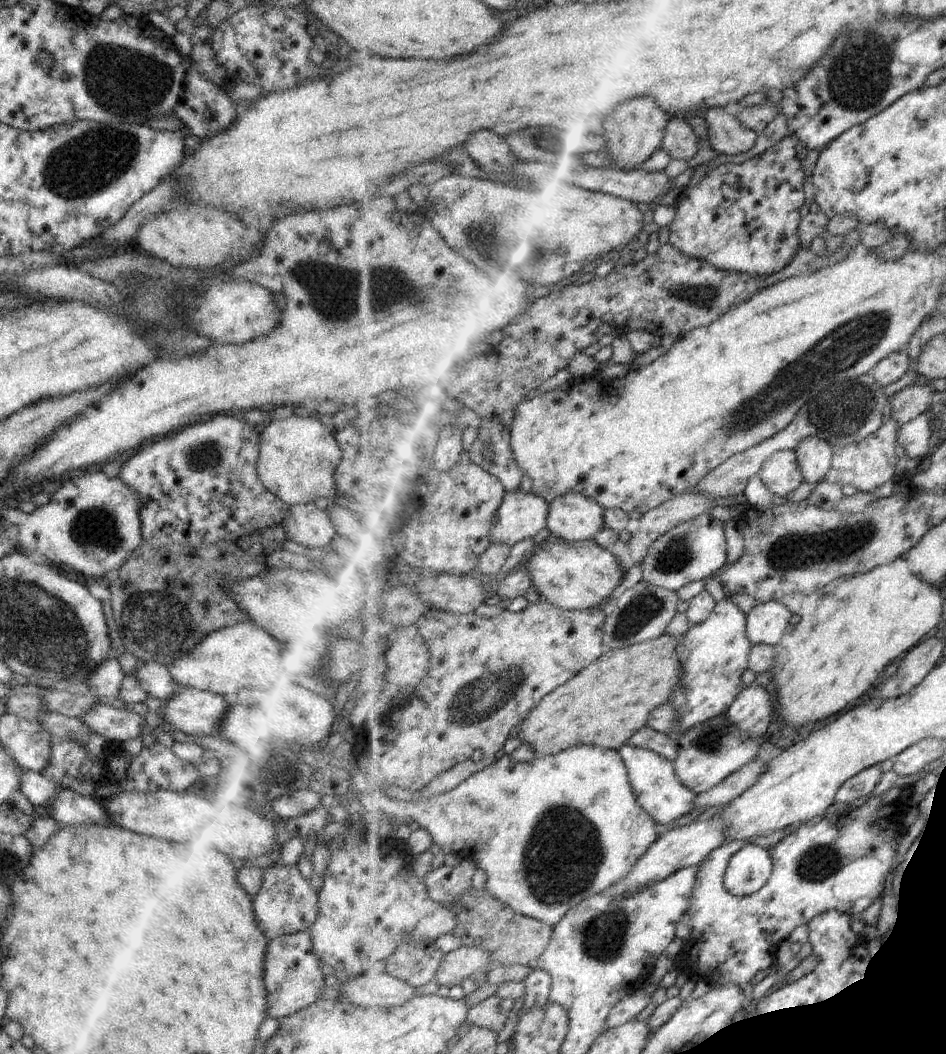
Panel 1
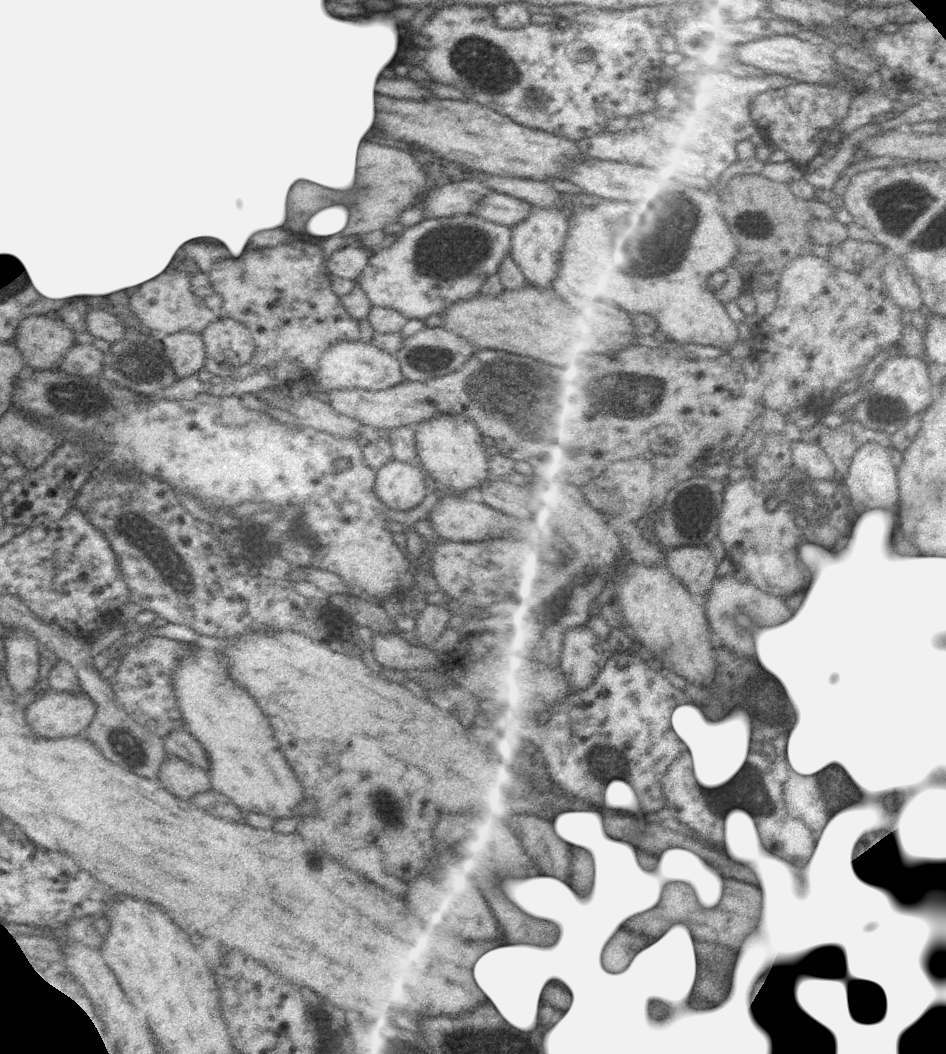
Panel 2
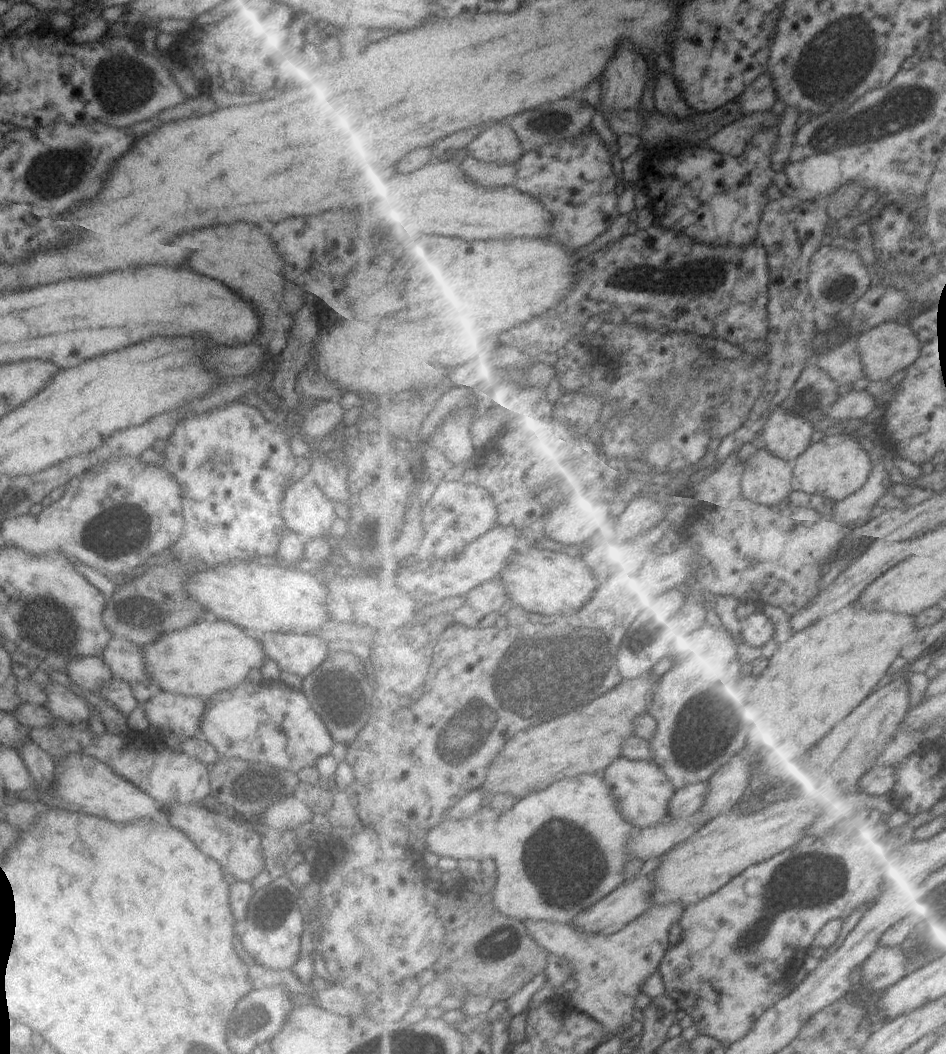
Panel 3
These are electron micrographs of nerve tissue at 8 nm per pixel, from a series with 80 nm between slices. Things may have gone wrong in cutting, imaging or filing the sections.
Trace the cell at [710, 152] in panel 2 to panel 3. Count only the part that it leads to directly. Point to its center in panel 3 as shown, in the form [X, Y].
[611, 970]

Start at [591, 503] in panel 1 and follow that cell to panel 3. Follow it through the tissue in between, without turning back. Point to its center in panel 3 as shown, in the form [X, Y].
[575, 520]

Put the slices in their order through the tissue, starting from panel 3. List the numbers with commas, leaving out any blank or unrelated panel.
3, 2, 1

